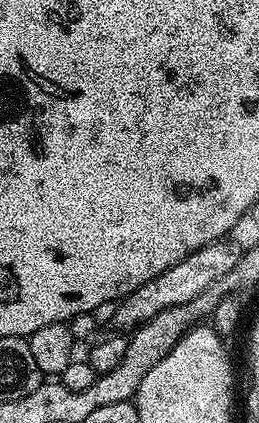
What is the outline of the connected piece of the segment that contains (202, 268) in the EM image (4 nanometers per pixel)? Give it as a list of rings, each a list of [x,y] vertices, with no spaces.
[[[223,241],[212,242],[192,252],[190,256],[186,256],[186,259],[171,265],[153,280],[146,280],[142,288],[119,299],[115,307],[117,308],[115,329],[120,332],[127,331],[129,328],[135,328],[146,320],[150,320],[150,316],[158,316],[158,312],[166,312],[166,308],[174,308],[178,304],[186,304],[194,300],[194,296],[206,292],[206,288],[210,288],[214,280],[224,276],[234,266],[237,257],[237,251],[229,243]]]

